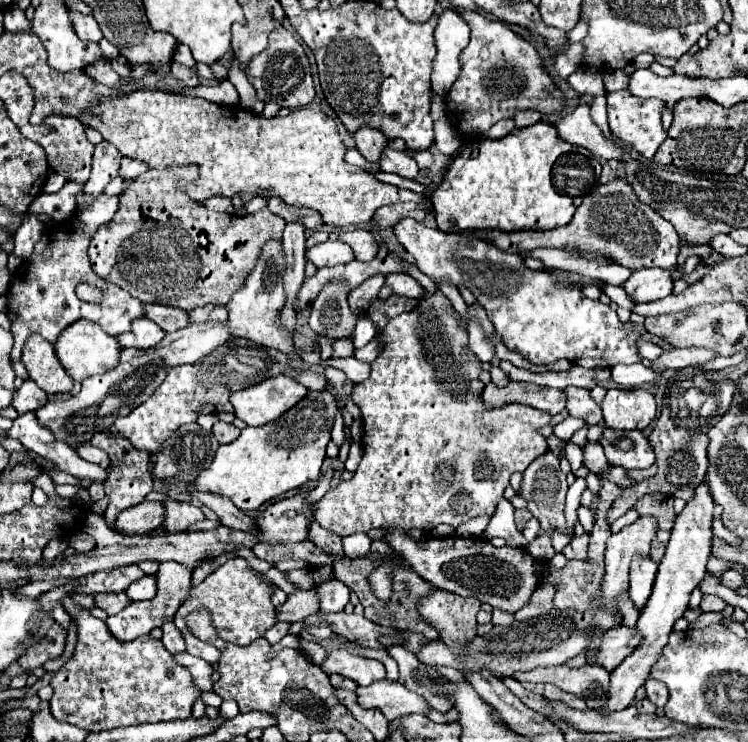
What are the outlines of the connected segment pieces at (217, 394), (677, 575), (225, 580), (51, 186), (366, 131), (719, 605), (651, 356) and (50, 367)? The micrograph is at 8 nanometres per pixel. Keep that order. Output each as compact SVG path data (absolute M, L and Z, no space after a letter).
M232 338L230 344L222 344L222 348L216 348L210 356L198 360L198 364L172 368L166 380L156 388L154 396L150 396L128 416L118 418L114 422L114 432L112 426L108 428L108 432L128 438L138 450L148 450L150 454L156 454L162 442L172 432L176 432L180 426L188 422L196 422L196 418L202 412L204 414L232 412L232 404L228 400L232 390L238 388L242 390L270 376L284 374L286 368L288 368L288 358L280 350L264 348L244 338Z
M706 480L694 490L694 496L688 500L684 510L676 516L676 524L672 528L670 542L666 546L666 554L658 566L656 582L652 588L652 596L642 608L638 618L638 630L642 632L642 644L610 674L608 702L600 708L602 714L618 712L634 704L636 690L646 682L650 666L658 660L666 640L672 632L674 622L684 614L690 602L690 592L698 586L698 582L706 574L706 560L710 558L710 540L712 540L712 520L714 520L714 498L710 496L710 486Z
M232 558L228 560L224 566L220 566L216 572L212 572L200 586L194 586L190 592L190 598L178 608L174 624L178 626L178 630L182 632L188 652L192 656L198 656L202 660L206 660L208 664L216 664L220 660L220 652L198 640L190 628L186 626L186 616L190 612L198 612L202 608L206 608L212 614L212 624L216 628L218 635L226 642L231 642L239 646L248 646L258 638L264 636L264 632L276 624L274 620L274 606L270 602L270 586L262 582L262 576L258 572L254 572L246 560L242 558Z
M54 172L54 174L48 176L48 182L46 182L46 186L44 186L44 192L48 192L48 194L58 192L64 184L66 184L66 178L64 178L64 176L58 176L58 174Z
M360 128L354 134L356 140L356 148L360 150L360 154L374 166L378 166L378 156L382 154L382 148L388 144L388 140L382 136L382 132L372 130L372 128Z
M706 594L704 596L704 610L702 612L722 612L726 608L726 602L718 596L710 596Z
M643 339L638 341L638 351L640 352L643 358L646 358L650 361L656 360L662 353L662 349L655 344L652 344Z
M32 334L22 350L22 364L28 376L48 394L70 392L72 378L66 374L62 364L54 354L54 346L46 342L40 334Z

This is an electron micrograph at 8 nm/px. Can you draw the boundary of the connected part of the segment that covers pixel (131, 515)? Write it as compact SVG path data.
M142 502L126 512L120 512L116 518L114 530L132 536L132 534L146 534L154 532L164 522L164 508L160 502Z

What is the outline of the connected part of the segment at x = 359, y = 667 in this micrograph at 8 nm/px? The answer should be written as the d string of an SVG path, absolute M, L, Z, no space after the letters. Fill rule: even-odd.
M346 650L330 652L330 656L322 664L322 670L326 674L342 674L360 686L368 686L376 680L384 680L384 676L386 676L382 662L362 658L362 656L346 652Z

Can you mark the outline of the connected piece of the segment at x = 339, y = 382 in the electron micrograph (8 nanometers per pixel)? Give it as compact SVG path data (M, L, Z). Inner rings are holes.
M325 367L325 377L328 383L334 386L337 390L340 390L347 380L343 371L333 367Z

